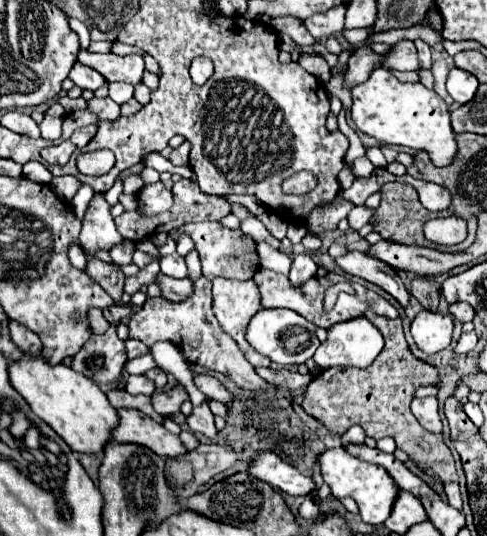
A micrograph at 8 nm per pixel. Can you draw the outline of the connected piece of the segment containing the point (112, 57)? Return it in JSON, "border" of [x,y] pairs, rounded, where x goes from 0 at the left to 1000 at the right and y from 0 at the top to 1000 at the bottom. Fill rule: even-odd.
{"border":[[[166,95],[162,118],[203,132],[220,151],[257,151],[257,155],[285,155],[298,132],[290,103],[236,103],[236,99],[187,99]]]}

